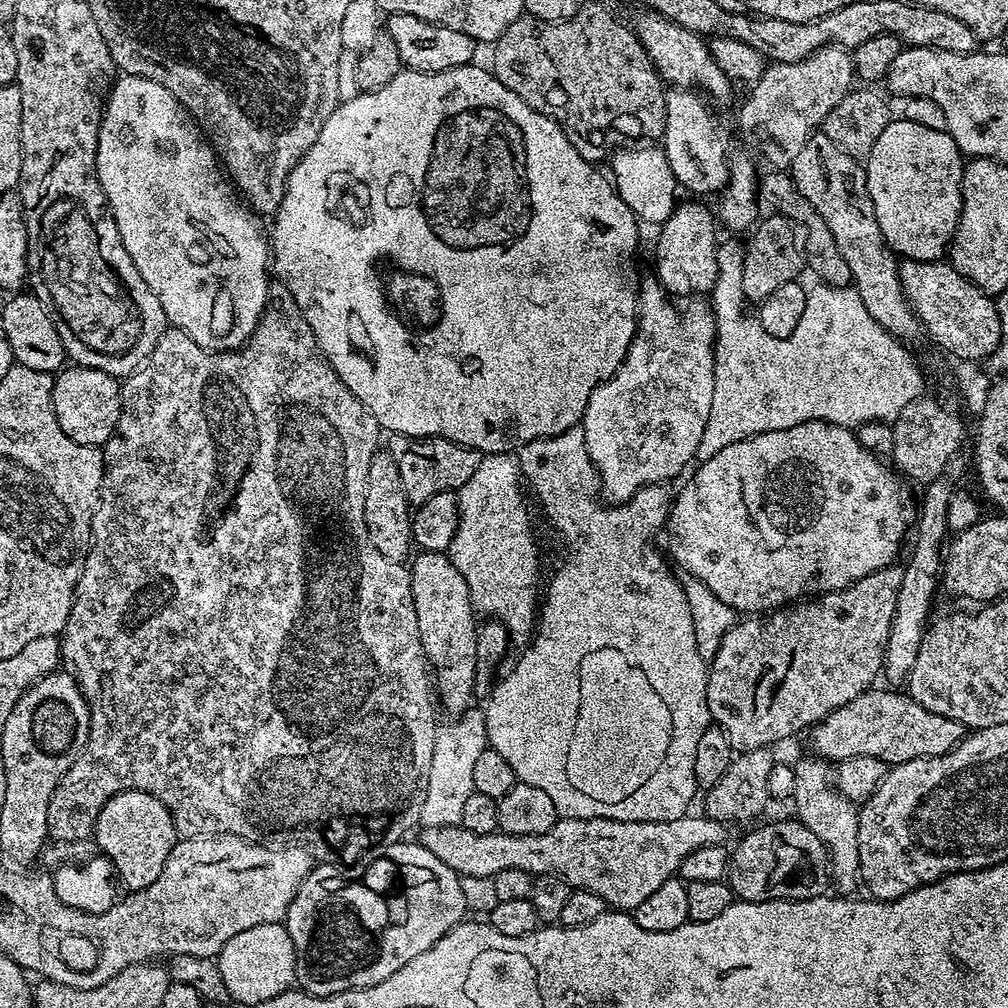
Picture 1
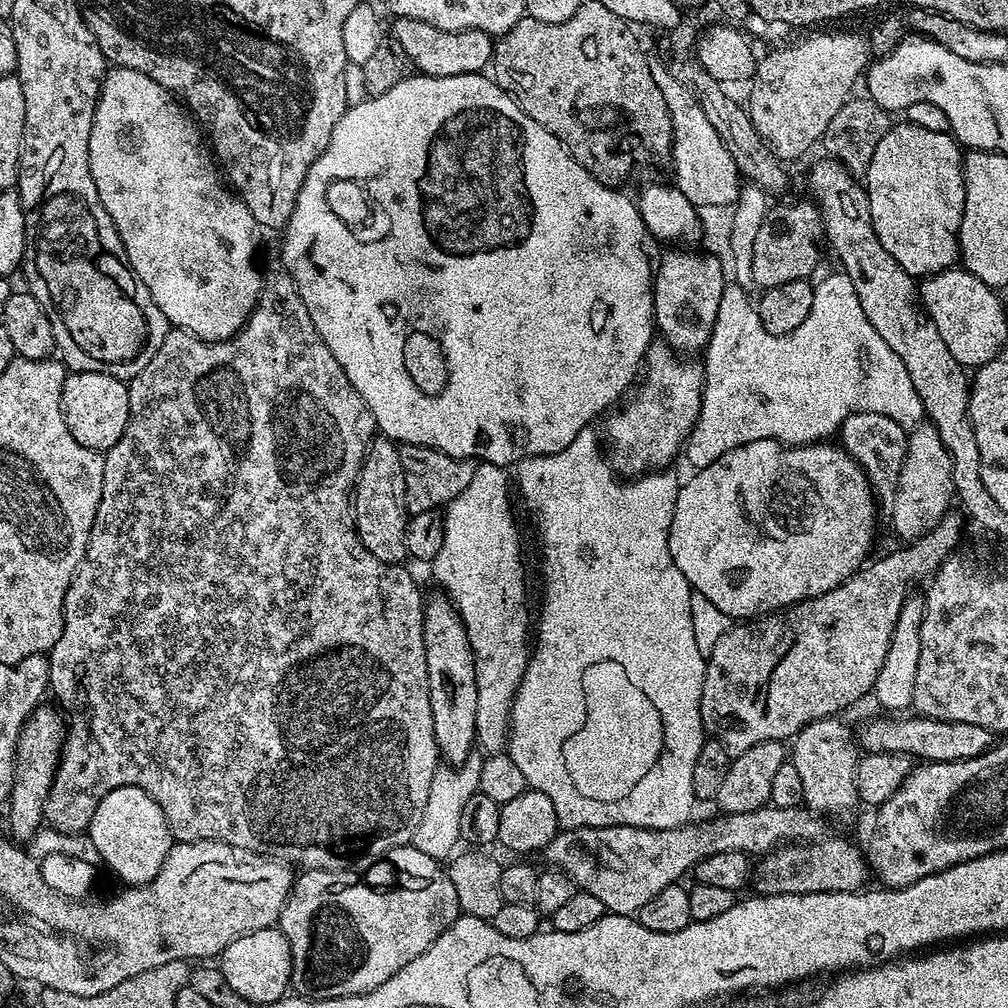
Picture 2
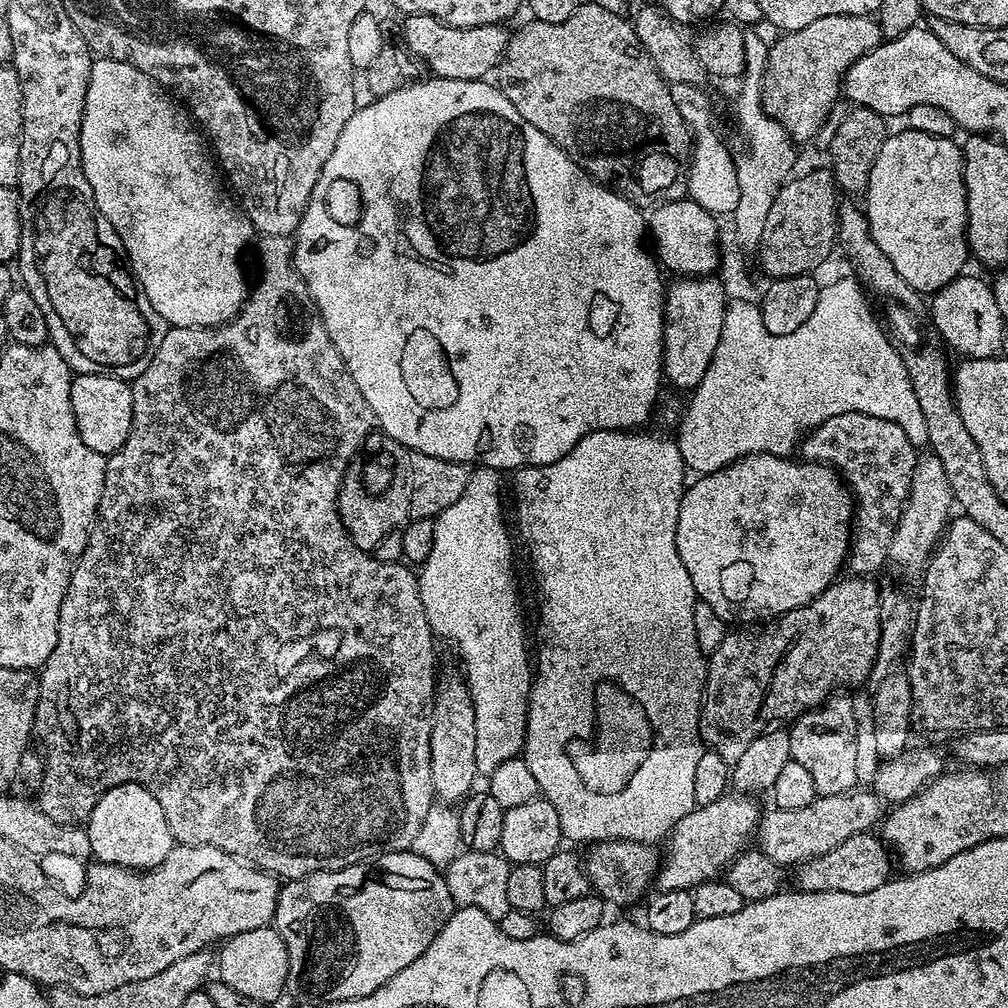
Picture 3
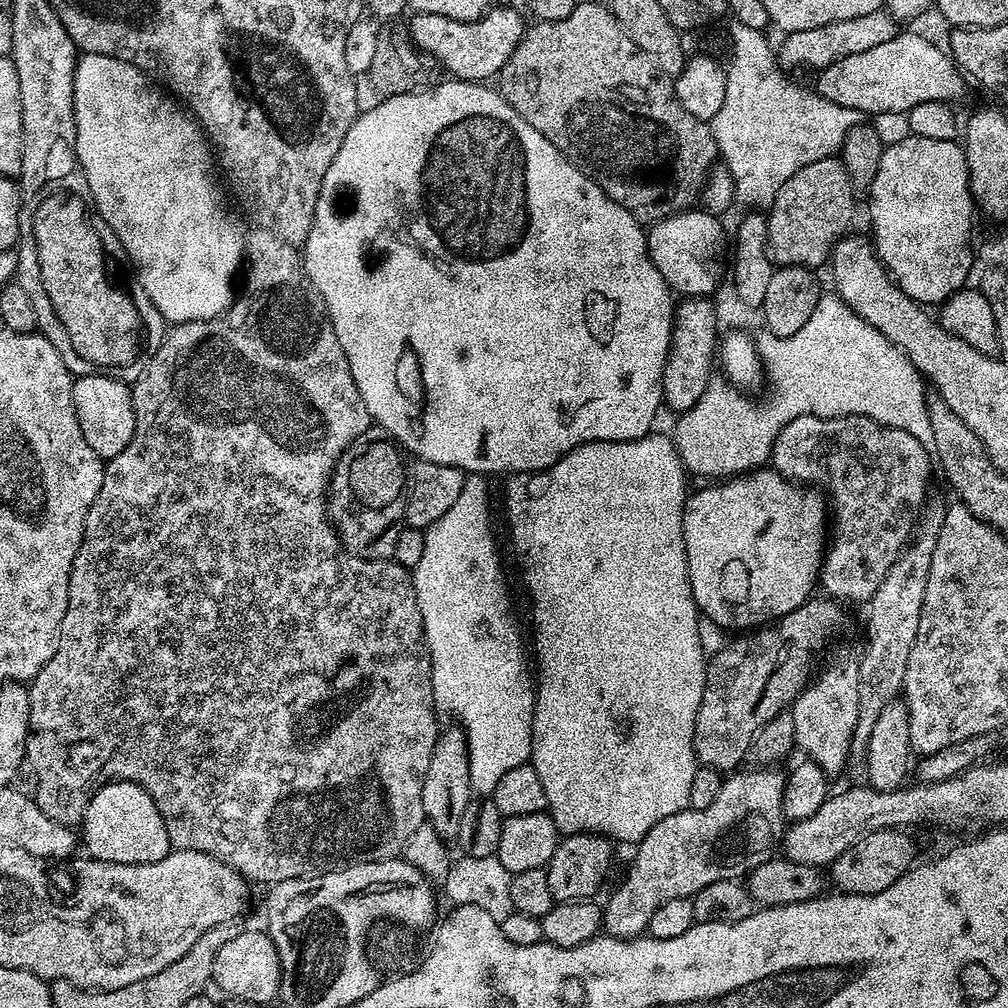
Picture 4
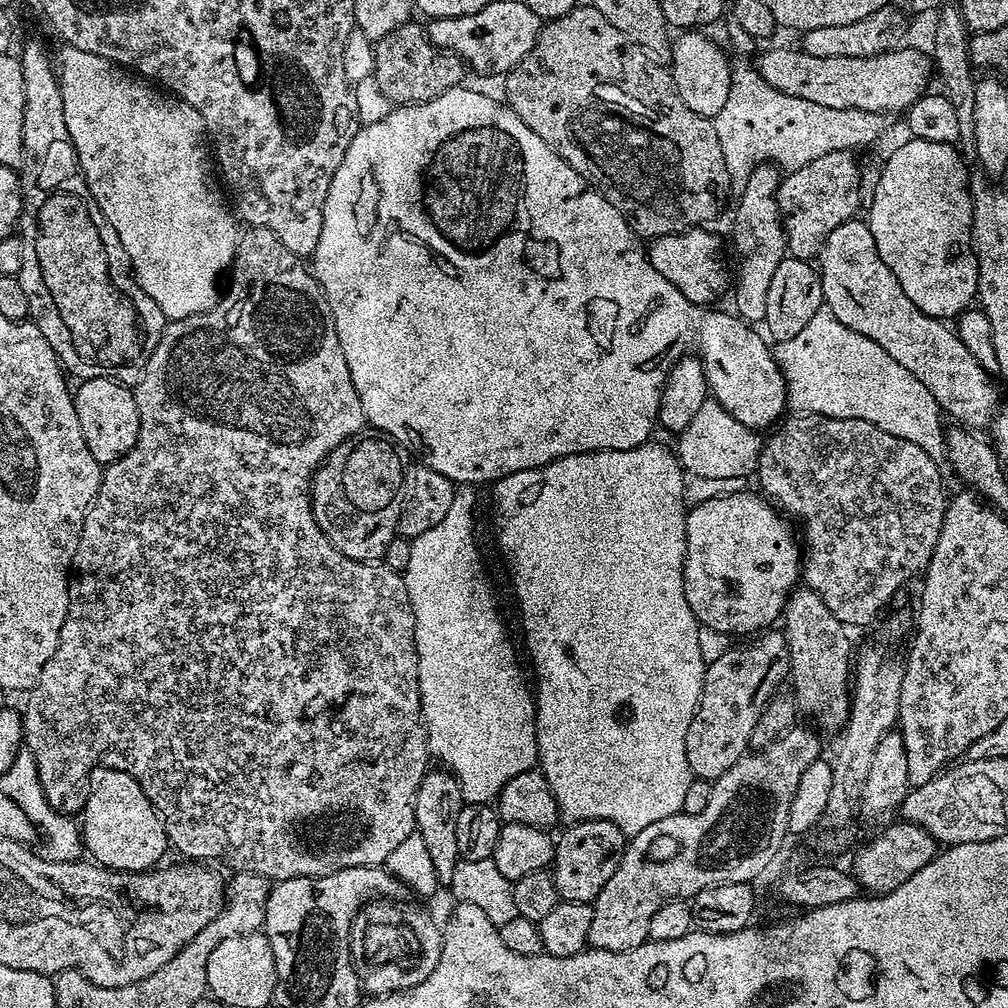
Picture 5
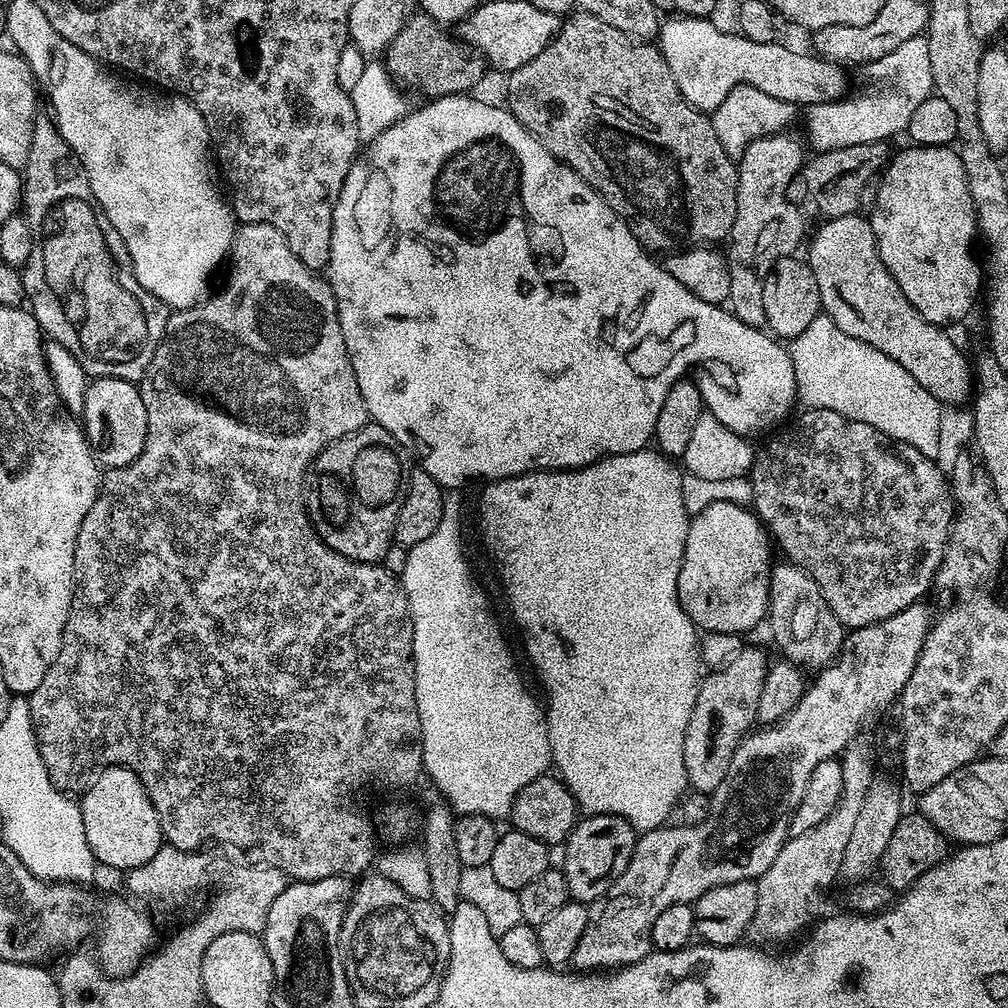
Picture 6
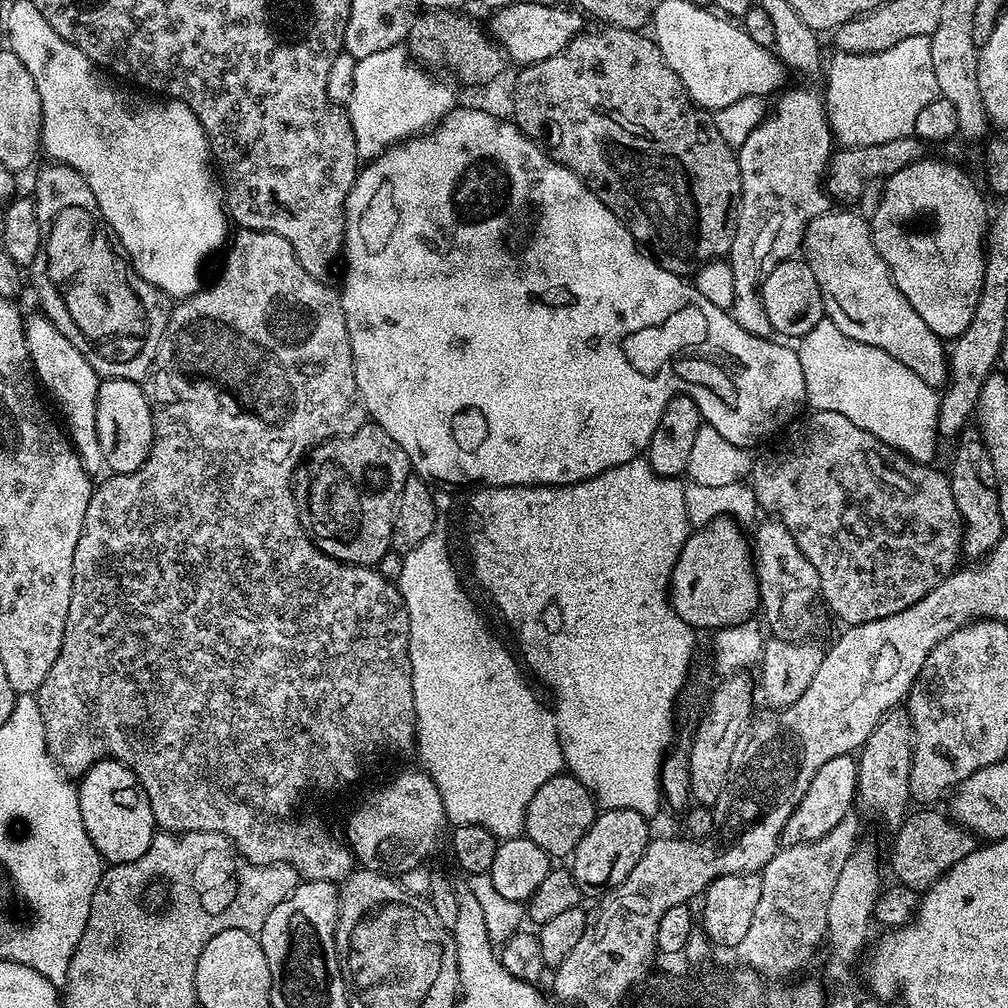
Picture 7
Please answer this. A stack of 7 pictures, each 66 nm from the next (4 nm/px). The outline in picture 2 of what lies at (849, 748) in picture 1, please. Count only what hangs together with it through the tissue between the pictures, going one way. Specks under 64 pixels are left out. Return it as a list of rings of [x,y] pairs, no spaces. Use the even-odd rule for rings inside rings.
[[[884,714],[881,720],[872,720],[864,728],[864,744],[868,752],[905,752],[920,762],[958,762],[974,758],[988,751],[994,743],[994,733],[982,726],[970,726],[970,722],[946,722],[919,714]]]

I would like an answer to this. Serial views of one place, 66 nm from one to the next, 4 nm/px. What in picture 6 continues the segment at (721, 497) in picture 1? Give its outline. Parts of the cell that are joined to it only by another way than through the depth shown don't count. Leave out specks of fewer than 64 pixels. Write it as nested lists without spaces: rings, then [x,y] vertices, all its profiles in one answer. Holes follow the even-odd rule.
[[[723,500],[695,513],[690,521],[677,584],[682,610],[704,632],[741,634],[763,625],[768,614],[774,544],[760,517],[751,507]]]

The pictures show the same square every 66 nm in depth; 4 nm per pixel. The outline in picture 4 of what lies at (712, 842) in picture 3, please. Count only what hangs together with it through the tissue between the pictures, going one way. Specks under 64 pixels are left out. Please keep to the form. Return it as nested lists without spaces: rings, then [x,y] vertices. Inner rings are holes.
[[[752,766],[749,772],[733,771],[724,780],[722,790],[718,790],[718,798],[714,798],[714,803],[706,806],[706,810],[685,810],[670,814],[670,818],[658,822],[658,826],[650,829],[640,843],[635,845],[633,852],[636,853],[628,864],[628,873],[613,890],[608,905],[603,905],[603,931],[623,940],[633,939],[647,929],[650,914],[654,914],[654,910],[658,910],[662,902],[670,902],[670,898],[691,898],[698,894],[698,890],[712,885],[713,882],[740,880],[753,872],[759,864],[767,862],[773,855],[772,847],[775,844],[777,847],[778,837],[785,823],[782,810],[785,773],[778,769],[776,766]]]

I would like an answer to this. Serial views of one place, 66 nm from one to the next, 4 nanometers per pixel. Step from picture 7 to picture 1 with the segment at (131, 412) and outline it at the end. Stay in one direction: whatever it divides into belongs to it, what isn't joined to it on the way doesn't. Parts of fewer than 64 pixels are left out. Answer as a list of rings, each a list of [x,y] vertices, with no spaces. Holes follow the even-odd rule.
[[[68,366],[55,373],[52,382],[52,401],[58,426],[66,438],[74,438],[79,444],[102,446],[116,432],[120,421],[120,390],[122,384],[117,377],[102,370]]]

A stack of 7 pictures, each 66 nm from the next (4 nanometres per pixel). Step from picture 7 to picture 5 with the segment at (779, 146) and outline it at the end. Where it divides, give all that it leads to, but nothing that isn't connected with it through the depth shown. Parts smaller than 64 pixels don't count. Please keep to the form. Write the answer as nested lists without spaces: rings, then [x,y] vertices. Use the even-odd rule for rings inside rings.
[[[759,164],[739,193],[736,217],[732,220],[732,248],[736,251],[736,272],[734,268],[734,287],[730,297],[732,296],[733,302],[736,303],[735,315],[753,326],[763,321],[770,277],[774,274],[778,262],[786,255],[784,221],[780,219],[775,198],[781,179],[781,173],[773,165]]]

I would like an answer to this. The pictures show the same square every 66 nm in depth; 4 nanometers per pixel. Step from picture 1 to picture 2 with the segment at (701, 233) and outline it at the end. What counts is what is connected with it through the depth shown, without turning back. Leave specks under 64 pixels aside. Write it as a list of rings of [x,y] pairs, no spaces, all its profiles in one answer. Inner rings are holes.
[[[668,252],[655,265],[652,281],[652,314],[657,329],[665,332],[667,343],[681,353],[691,348],[703,350],[708,347],[708,339],[714,330],[714,318],[718,318],[718,306],[722,302],[722,290],[726,283],[726,275],[718,258],[709,254],[696,252]]]

